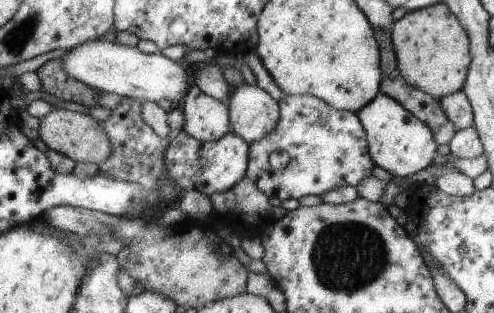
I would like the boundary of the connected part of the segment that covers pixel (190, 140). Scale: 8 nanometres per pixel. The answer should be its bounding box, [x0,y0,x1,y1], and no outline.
[160,129,251,198]

